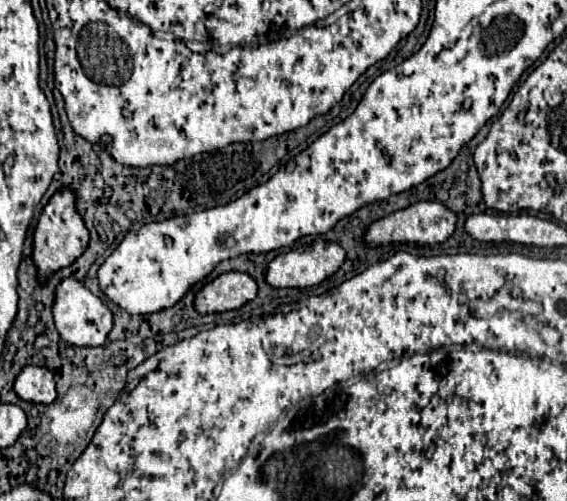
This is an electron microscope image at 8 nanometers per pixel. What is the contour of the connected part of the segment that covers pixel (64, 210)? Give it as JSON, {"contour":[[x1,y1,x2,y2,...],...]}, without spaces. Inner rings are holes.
{"contour":[[69,189,59,191,51,197,51,201,45,205,37,229,33,233,33,263,37,269,39,281,47,281,57,269,63,269,71,265,77,257,83,255,89,243,89,231,85,229,73,201,73,193]]}

